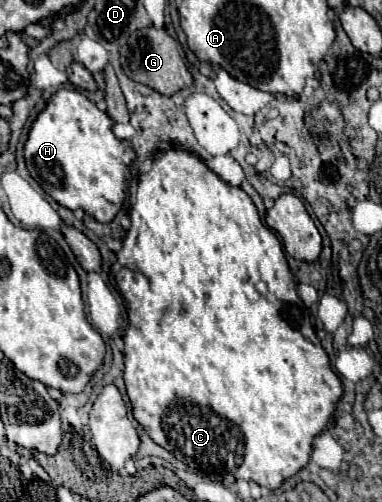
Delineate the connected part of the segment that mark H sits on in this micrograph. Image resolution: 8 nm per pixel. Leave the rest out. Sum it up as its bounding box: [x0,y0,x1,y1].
[23,89,133,223]

